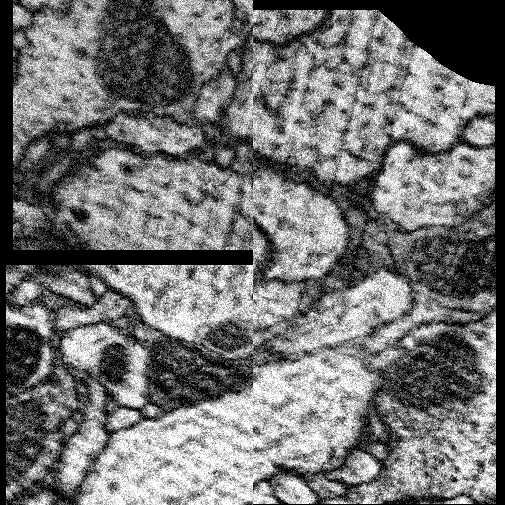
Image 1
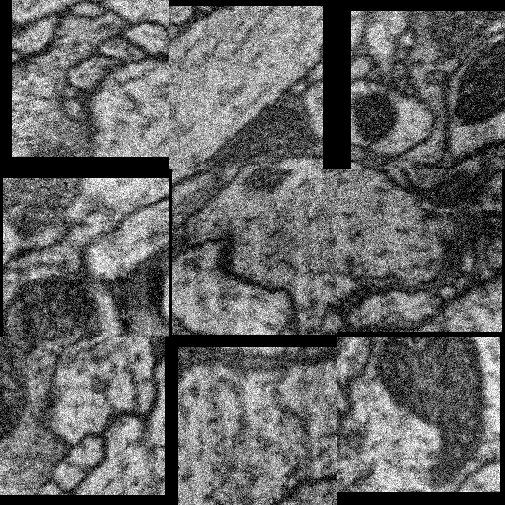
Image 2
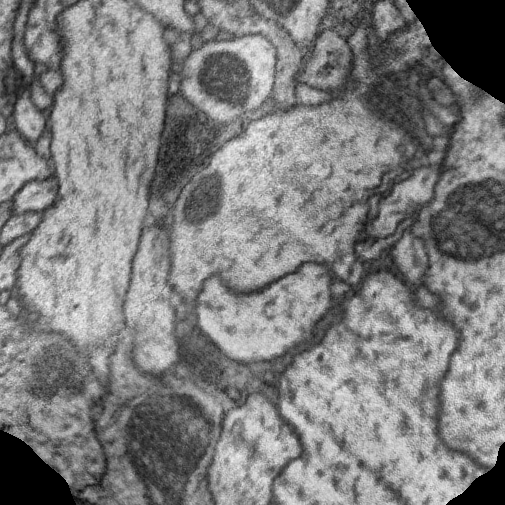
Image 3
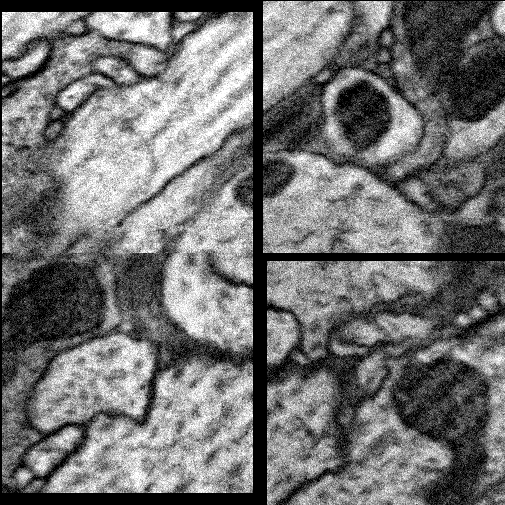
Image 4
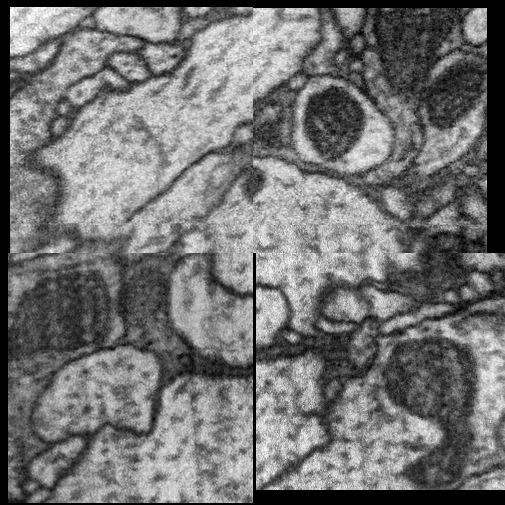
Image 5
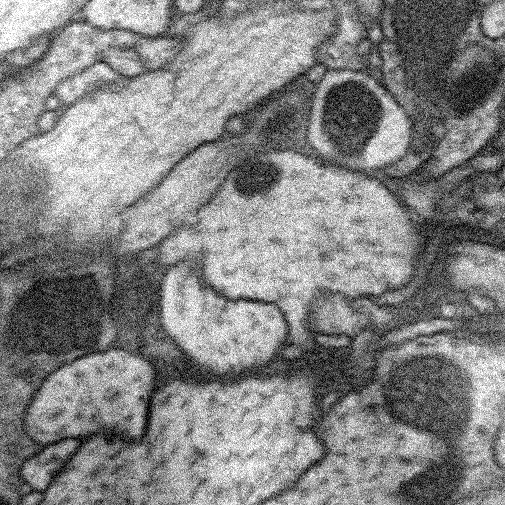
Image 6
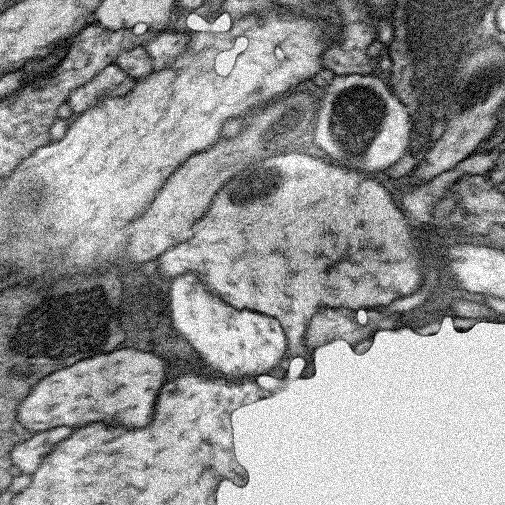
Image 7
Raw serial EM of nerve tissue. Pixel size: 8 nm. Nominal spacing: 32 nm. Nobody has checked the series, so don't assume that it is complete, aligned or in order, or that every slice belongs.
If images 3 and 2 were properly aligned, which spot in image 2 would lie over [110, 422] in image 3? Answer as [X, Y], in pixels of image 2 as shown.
[20, 270]

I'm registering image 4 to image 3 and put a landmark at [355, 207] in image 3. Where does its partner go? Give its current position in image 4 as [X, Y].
[358, 301]

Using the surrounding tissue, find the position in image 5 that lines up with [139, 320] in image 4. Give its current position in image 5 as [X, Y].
[144, 330]

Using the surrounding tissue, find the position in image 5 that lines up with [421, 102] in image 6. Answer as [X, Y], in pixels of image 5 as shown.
[403, 110]

